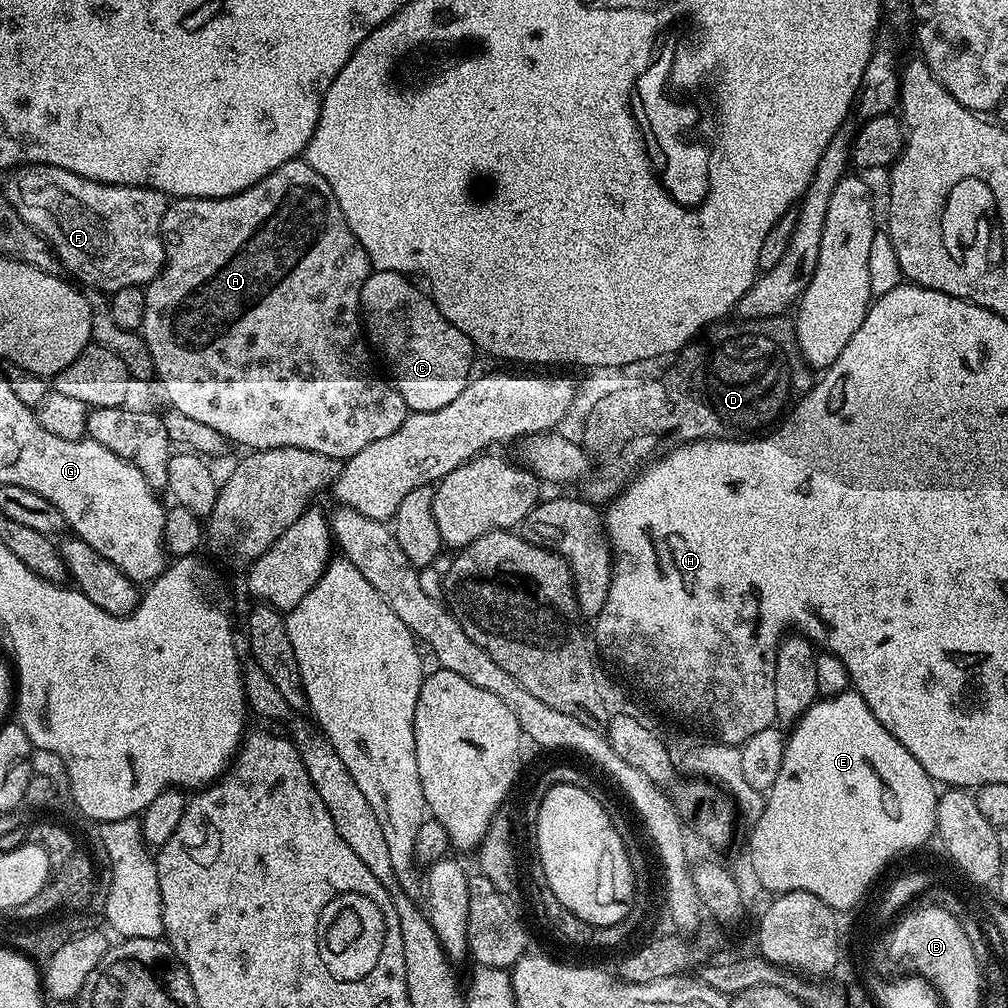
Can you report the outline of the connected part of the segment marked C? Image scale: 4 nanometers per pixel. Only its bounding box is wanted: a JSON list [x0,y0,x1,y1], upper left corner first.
[360,272,474,413]

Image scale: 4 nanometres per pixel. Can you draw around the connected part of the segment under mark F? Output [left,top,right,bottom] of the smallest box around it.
[2,164,170,294]

